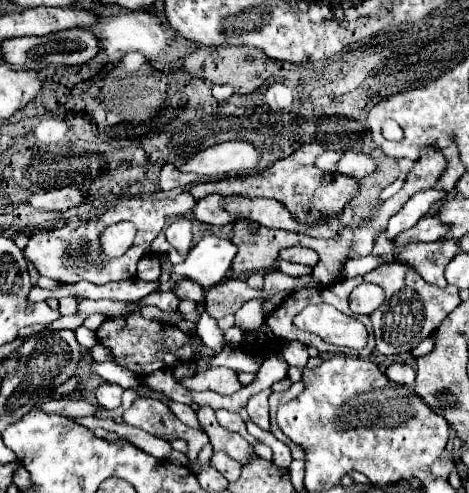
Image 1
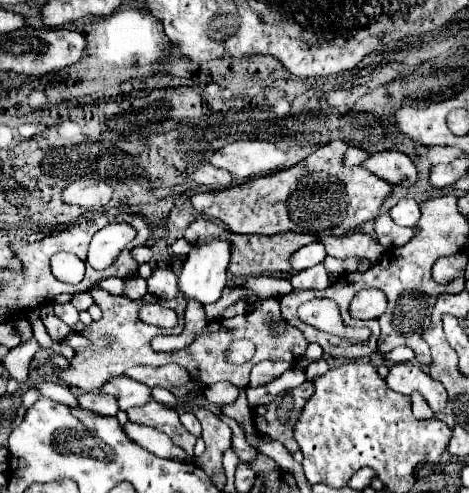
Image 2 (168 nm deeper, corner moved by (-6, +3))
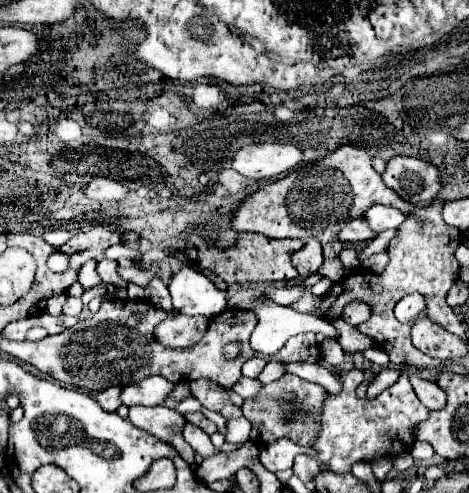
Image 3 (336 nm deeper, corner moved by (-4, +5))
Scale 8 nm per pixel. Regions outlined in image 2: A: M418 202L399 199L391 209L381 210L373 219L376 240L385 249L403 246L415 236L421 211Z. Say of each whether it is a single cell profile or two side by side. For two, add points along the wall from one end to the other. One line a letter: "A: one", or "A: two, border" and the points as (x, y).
A: two, border (387, 210), (388, 215), (399, 225), (415, 227)

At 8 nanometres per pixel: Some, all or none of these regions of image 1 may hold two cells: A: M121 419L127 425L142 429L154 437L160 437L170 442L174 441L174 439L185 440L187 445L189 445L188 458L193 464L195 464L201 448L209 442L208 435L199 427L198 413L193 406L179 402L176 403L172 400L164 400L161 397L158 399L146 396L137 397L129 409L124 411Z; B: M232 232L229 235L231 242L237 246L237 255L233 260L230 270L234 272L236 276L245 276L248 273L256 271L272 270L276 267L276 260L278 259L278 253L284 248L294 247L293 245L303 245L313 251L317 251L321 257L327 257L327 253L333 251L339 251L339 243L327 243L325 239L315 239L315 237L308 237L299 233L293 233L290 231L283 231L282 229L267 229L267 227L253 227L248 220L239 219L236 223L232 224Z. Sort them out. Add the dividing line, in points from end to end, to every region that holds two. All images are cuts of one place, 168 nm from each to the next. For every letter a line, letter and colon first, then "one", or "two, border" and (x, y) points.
A: two, border (165, 400), (166, 406), (186, 425), (193, 428), (199, 427)
B: one

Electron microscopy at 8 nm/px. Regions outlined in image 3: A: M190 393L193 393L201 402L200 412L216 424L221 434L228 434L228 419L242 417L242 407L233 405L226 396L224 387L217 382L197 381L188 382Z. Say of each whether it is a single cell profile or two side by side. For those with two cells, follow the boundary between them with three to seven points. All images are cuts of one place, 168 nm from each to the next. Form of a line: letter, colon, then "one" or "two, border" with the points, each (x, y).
A: two, border (202, 407), (221, 413), (227, 419)

